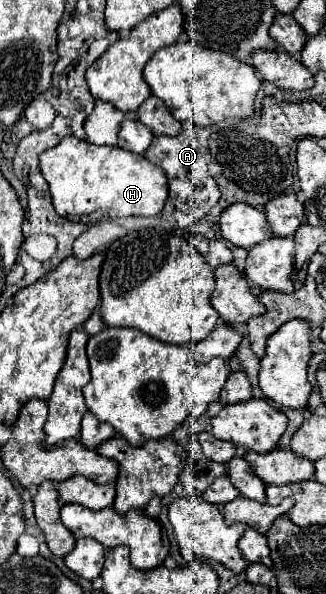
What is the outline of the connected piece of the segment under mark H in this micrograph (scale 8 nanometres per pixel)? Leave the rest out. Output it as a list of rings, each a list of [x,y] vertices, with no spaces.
[[[126,119],[118,135],[118,147],[98,147],[76,137],[64,137],[56,147],[44,151],[40,155],[40,171],[48,181],[56,213],[84,223],[88,223],[88,215],[94,211],[102,211],[108,217],[158,215],[168,197],[168,181],[164,171],[142,155],[152,141],[154,133],[146,125]]]

